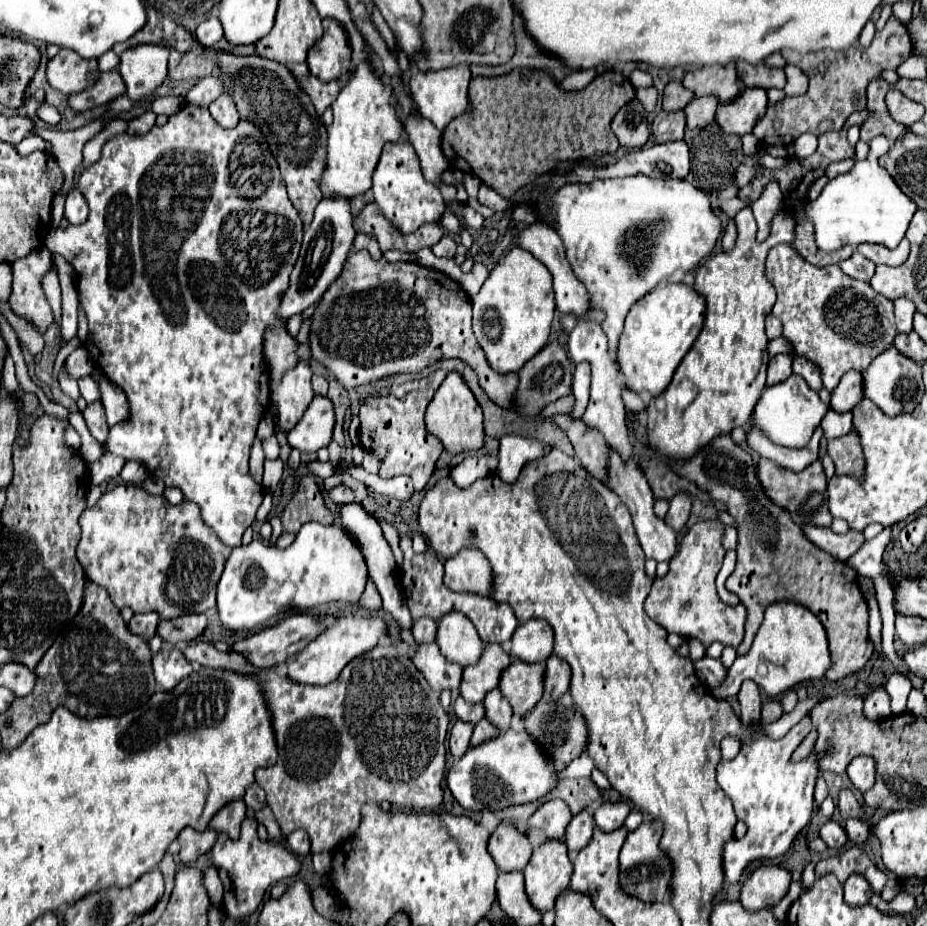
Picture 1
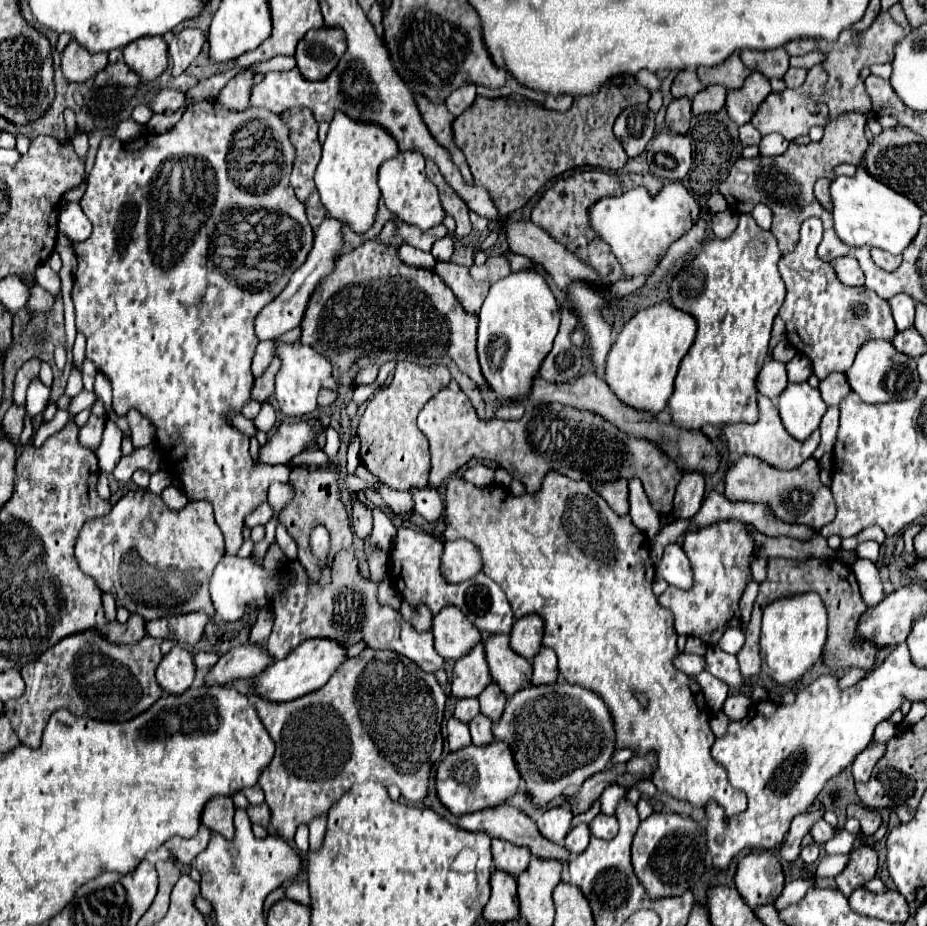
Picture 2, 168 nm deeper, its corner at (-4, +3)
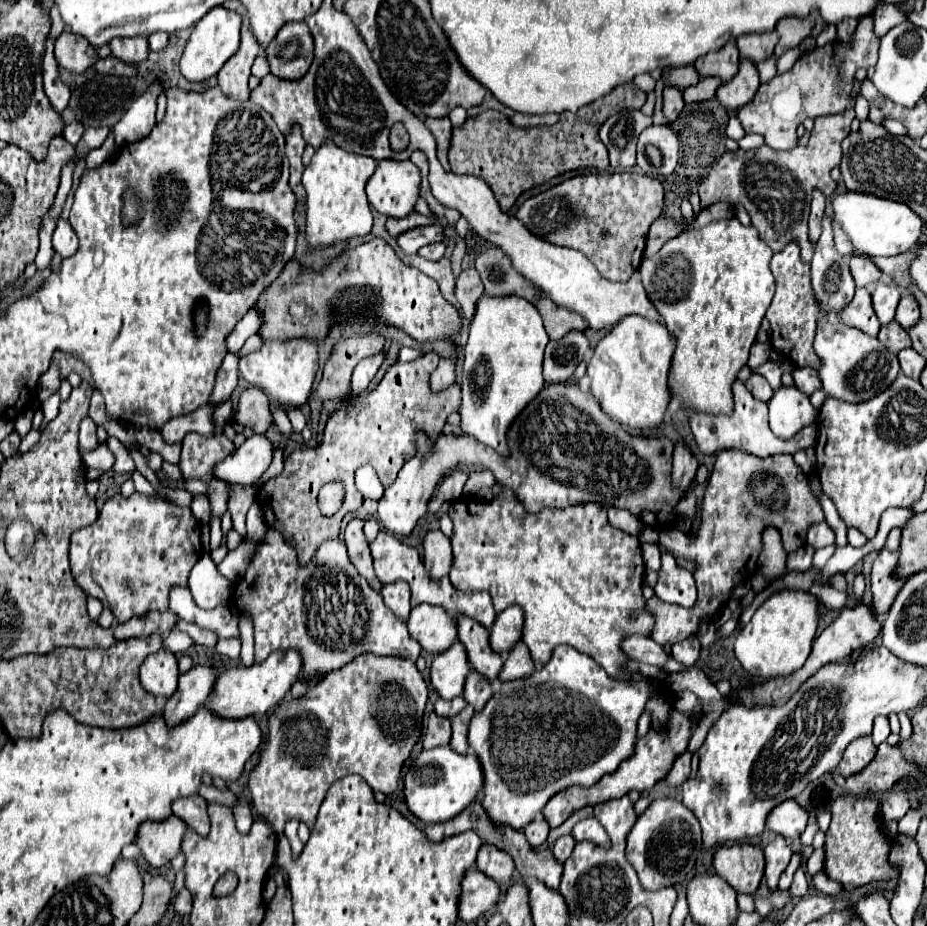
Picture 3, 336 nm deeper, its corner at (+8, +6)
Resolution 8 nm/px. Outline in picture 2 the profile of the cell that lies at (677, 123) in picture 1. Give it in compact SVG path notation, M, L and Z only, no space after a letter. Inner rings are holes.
M676 98L668 104L666 110L666 126L676 134L686 134L690 128L690 100L688 98Z

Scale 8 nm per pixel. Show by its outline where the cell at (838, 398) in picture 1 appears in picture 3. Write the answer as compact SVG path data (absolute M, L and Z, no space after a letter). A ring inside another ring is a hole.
M810 367L794 369L792 377L794 377L794 385L806 395L812 395L816 389L820 389L820 381L818 381L818 371L816 369L810 369Z

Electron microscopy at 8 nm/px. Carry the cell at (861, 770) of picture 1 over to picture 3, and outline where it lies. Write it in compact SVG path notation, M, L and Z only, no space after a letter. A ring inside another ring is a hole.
M860 737L856 741L852 741L846 751L844 751L844 757L838 765L838 771L848 777L848 775L854 775L858 771L862 771L872 759L874 759L874 753L876 753L876 747L872 743L872 737Z

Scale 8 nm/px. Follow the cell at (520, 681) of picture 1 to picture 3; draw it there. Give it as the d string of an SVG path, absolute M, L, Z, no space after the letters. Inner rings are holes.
M462 613L456 615L456 627L458 627L458 639L466 647L470 667L482 673L486 679L494 681L502 671L502 657L498 657L498 653L490 649L488 629Z

